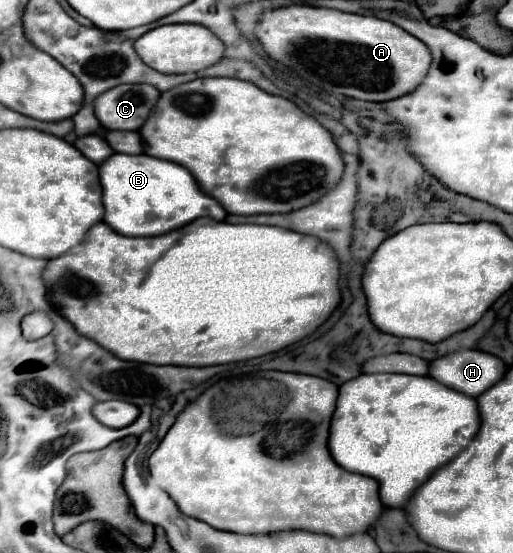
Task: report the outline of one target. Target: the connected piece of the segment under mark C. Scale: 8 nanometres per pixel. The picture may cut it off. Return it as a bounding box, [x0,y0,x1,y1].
[95,85,159,131]

